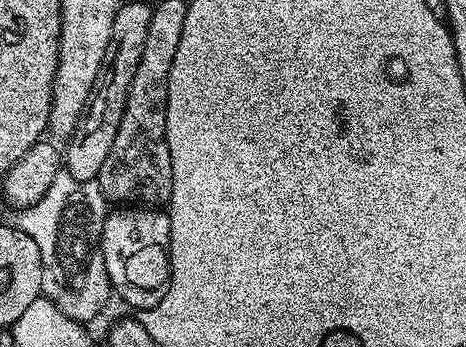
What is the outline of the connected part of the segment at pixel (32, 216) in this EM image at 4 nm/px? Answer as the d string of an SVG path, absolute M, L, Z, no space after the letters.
M66 172L58 174L45 196L27 209L20 209L18 229L37 240L41 252L42 297L48 298L57 309L75 322L91 321L113 298L113 287L105 272L103 250L99 241L103 235L103 221L109 213L109 203L104 198L98 181L82 182Z

